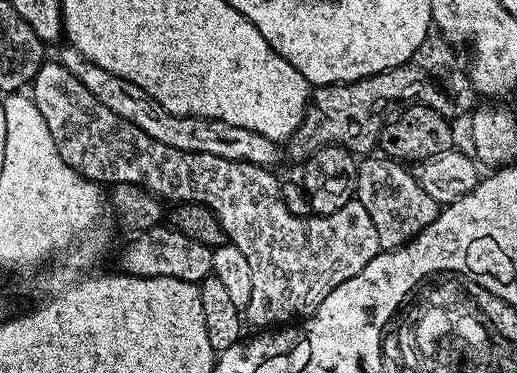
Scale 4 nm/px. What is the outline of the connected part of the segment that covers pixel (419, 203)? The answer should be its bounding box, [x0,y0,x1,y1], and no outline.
[355,156,439,250]

